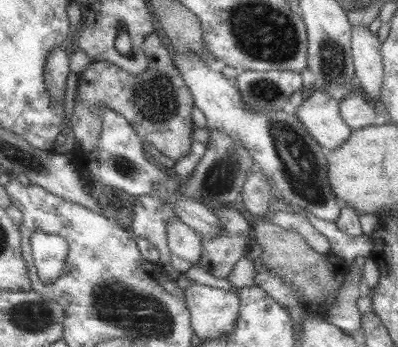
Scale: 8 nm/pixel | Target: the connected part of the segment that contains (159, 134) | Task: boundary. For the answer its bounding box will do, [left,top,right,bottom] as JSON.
[71,31,197,161]

